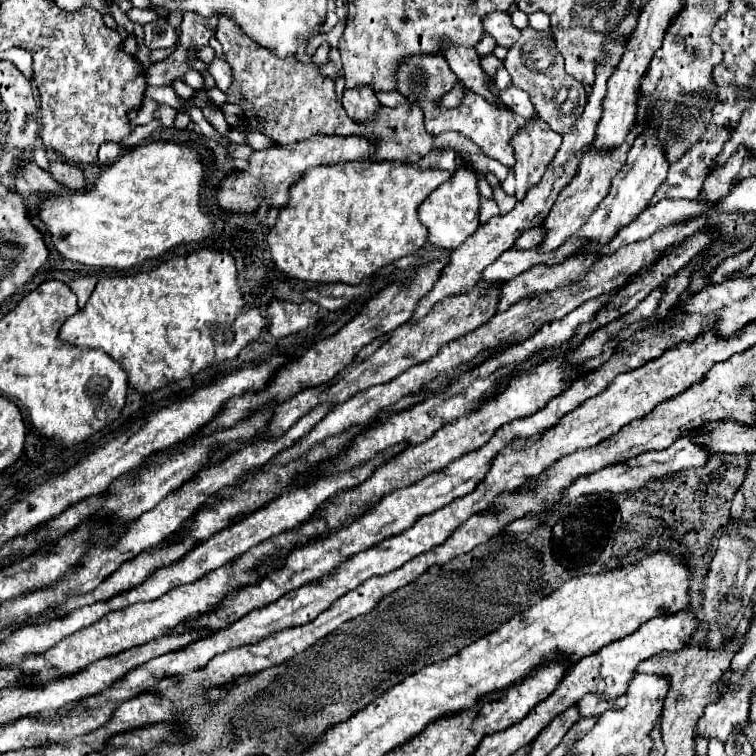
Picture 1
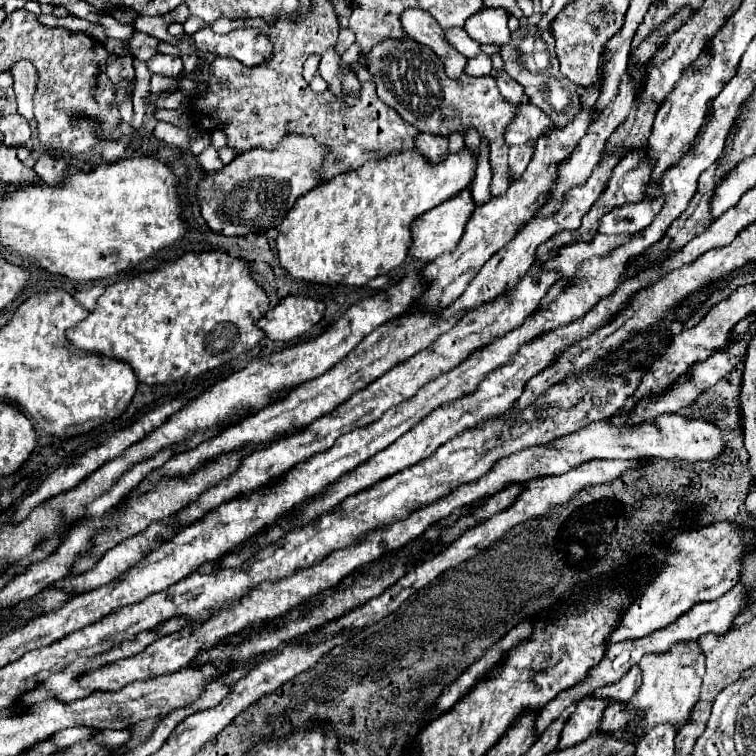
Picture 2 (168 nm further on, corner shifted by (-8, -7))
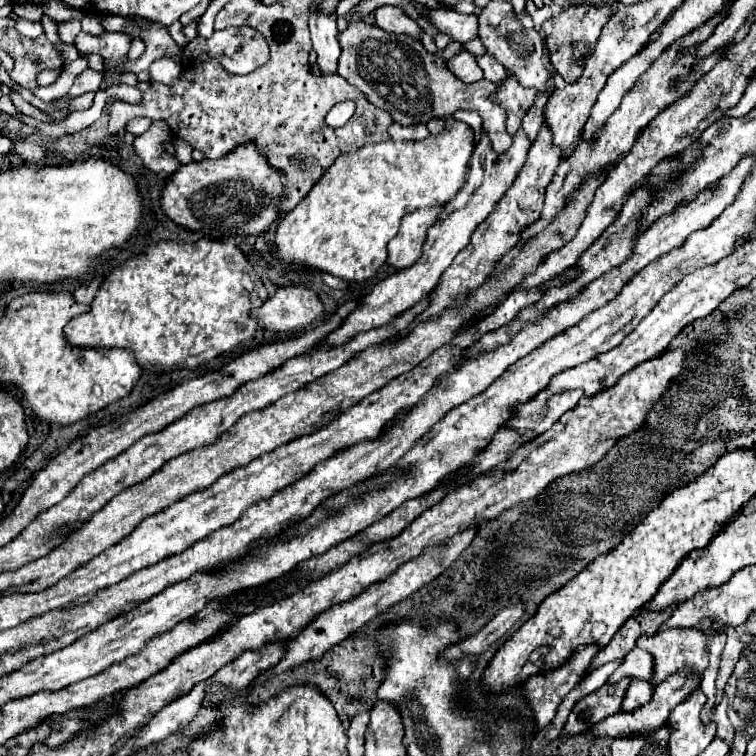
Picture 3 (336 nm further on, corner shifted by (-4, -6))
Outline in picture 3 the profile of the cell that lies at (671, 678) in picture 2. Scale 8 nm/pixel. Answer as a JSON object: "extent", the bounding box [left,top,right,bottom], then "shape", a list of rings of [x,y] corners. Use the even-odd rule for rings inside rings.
{"extent":[637,628,709,686],"shape":[[[701,628],[659,630],[653,636],[641,636],[637,646],[649,650],[655,658],[653,686],[685,666],[691,666],[701,674],[709,664],[709,640]]]}

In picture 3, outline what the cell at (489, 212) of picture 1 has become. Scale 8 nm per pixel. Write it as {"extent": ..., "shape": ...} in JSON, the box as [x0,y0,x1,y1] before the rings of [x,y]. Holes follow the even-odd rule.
{"extent":[453,112,481,138],"shape":[[[457,112],[453,118],[465,122],[475,132],[475,138],[481,136],[481,116],[477,112]]]}

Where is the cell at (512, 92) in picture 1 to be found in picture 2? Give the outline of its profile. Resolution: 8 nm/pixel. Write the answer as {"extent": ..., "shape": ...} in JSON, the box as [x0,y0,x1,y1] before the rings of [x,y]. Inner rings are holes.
{"extent":[491,71,525,107],"shape":[[[491,71],[491,75],[497,79],[497,87],[499,87],[501,95],[505,99],[509,99],[509,103],[519,107],[525,101],[525,91],[523,91],[523,87],[515,79],[509,79],[509,75],[497,73],[497,71]]]}

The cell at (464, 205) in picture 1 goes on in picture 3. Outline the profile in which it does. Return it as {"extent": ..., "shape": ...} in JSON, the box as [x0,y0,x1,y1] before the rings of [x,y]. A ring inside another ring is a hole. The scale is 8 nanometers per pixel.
{"extent":[389,210,441,270],"shape":[[[415,210],[401,220],[397,236],[389,242],[389,266],[395,270],[405,270],[413,266],[417,258],[421,258],[427,228],[437,220],[437,212],[441,210]]]}

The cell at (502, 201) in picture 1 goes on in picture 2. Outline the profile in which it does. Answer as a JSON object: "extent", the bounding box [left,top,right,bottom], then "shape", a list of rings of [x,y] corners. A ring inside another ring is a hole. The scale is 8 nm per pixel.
{"extent":[367,39,517,195],"shape":[[[389,39],[385,43],[379,43],[379,47],[373,49],[373,59],[369,59],[367,69],[375,75],[379,99],[399,111],[399,115],[407,123],[413,123],[421,133],[447,137],[451,133],[465,133],[467,129],[477,129],[479,135],[489,141],[493,169],[491,195],[505,195],[511,185],[507,165],[509,145],[505,143],[505,131],[515,119],[517,107],[513,107],[499,93],[497,81],[491,75],[463,75],[461,79],[449,79],[443,71],[443,63],[433,55],[433,51],[413,39]]]}

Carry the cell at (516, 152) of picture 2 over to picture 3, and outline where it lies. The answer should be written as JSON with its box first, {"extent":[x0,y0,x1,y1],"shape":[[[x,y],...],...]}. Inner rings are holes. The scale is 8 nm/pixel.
{"extent":[523,90,551,140],"shape":[[[545,90],[545,94],[537,94],[531,110],[527,110],[527,114],[523,118],[523,130],[529,132],[531,140],[537,136],[537,132],[539,132],[543,120],[545,120],[545,104],[549,100],[549,94],[551,94],[549,90]]]}

